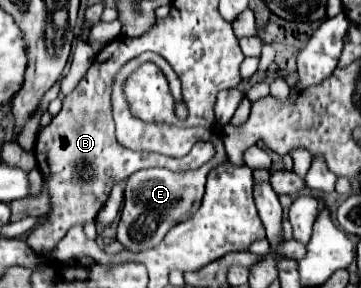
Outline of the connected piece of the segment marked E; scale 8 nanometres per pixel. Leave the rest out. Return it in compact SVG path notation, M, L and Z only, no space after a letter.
M217 135L211 139L217 141L217 145L215 145L217 155L215 155L215 159L211 159L207 165L199 167L197 171L173 173L169 169L141 169L127 179L121 219L119 219L119 227L117 227L117 239L123 247L127 247L133 253L155 247L163 241L163 237L167 235L167 231L173 225L187 221L199 209L203 193L205 193L207 173L213 167L225 163L225 159L227 159L223 141Z

